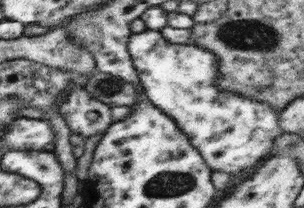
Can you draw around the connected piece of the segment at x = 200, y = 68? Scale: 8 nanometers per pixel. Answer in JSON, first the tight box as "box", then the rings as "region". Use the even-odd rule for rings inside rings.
{"box":[128,28,284,180],"region":[[[147,28],[131,33],[128,50],[149,100],[176,121],[209,167],[241,180],[270,157],[275,138],[284,134],[279,125],[282,110],[269,102],[223,91],[215,81],[220,73],[216,54],[195,45],[169,42],[161,31]]]}

